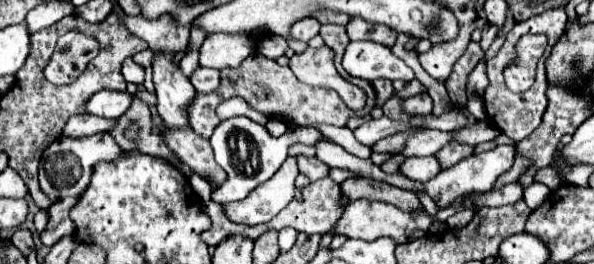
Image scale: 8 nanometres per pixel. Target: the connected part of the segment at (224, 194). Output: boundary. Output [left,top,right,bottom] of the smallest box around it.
[210,117,321,205]

